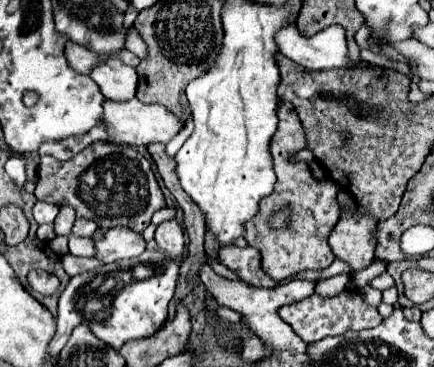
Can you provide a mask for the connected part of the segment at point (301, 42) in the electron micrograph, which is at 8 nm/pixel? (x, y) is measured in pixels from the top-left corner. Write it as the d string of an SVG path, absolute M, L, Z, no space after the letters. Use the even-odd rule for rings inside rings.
M288 25L276 35L276 43L282 55L304 69L354 69L362 63L348 57L345 30L338 25L329 26L312 37L302 37L296 25Z

